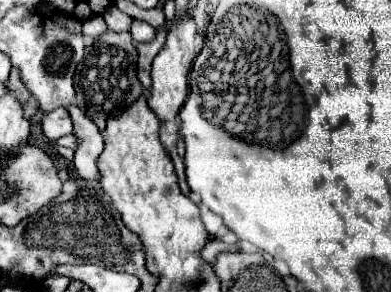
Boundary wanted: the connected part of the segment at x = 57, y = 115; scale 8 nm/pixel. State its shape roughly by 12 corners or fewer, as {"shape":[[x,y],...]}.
{"shape":[[69,112],[45,114],[41,126],[49,140],[73,132]]}

